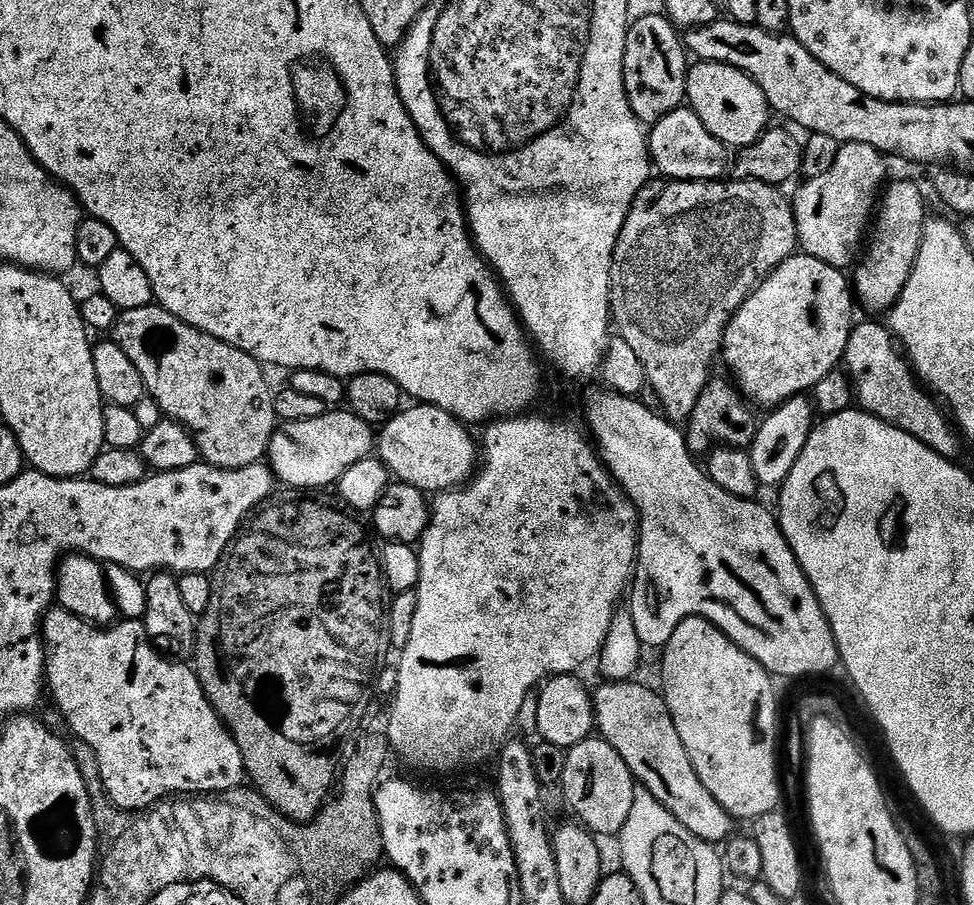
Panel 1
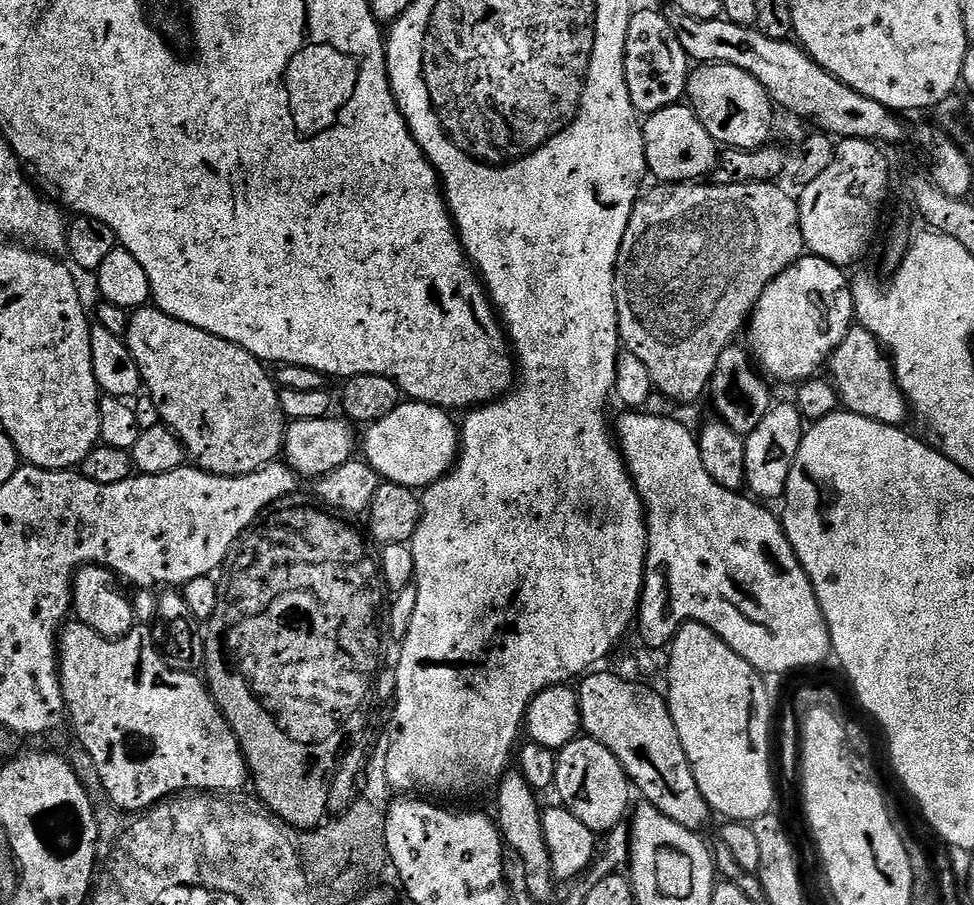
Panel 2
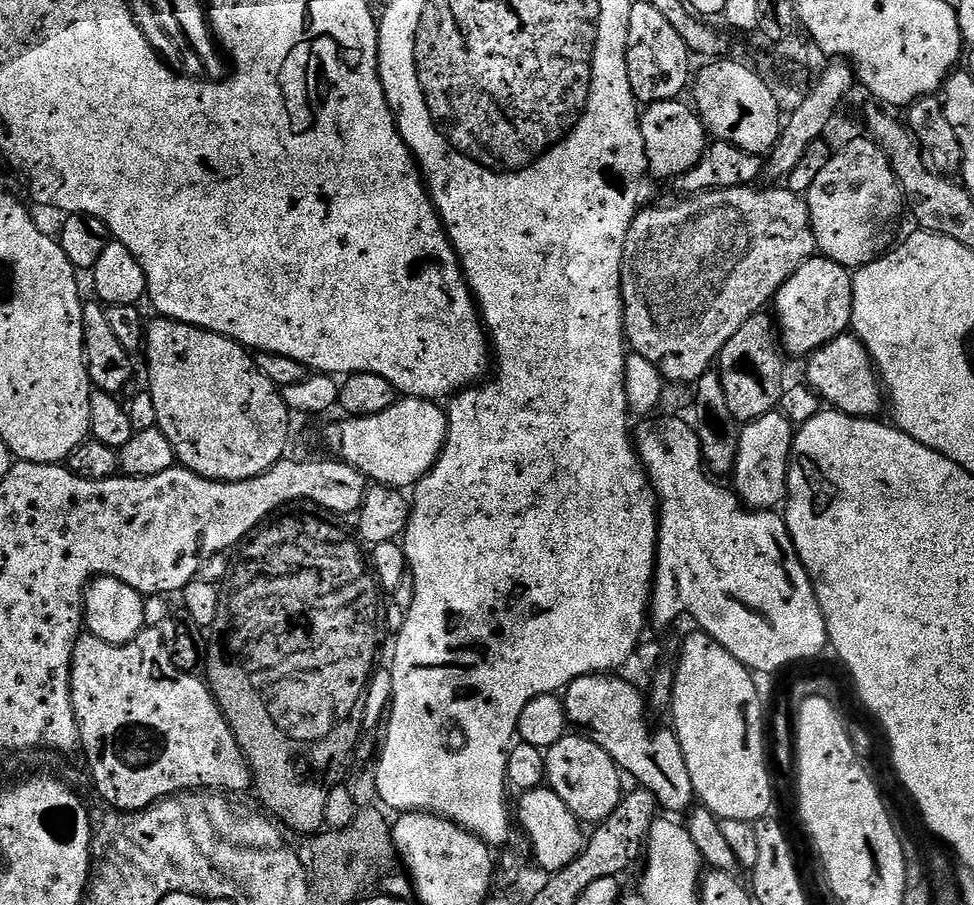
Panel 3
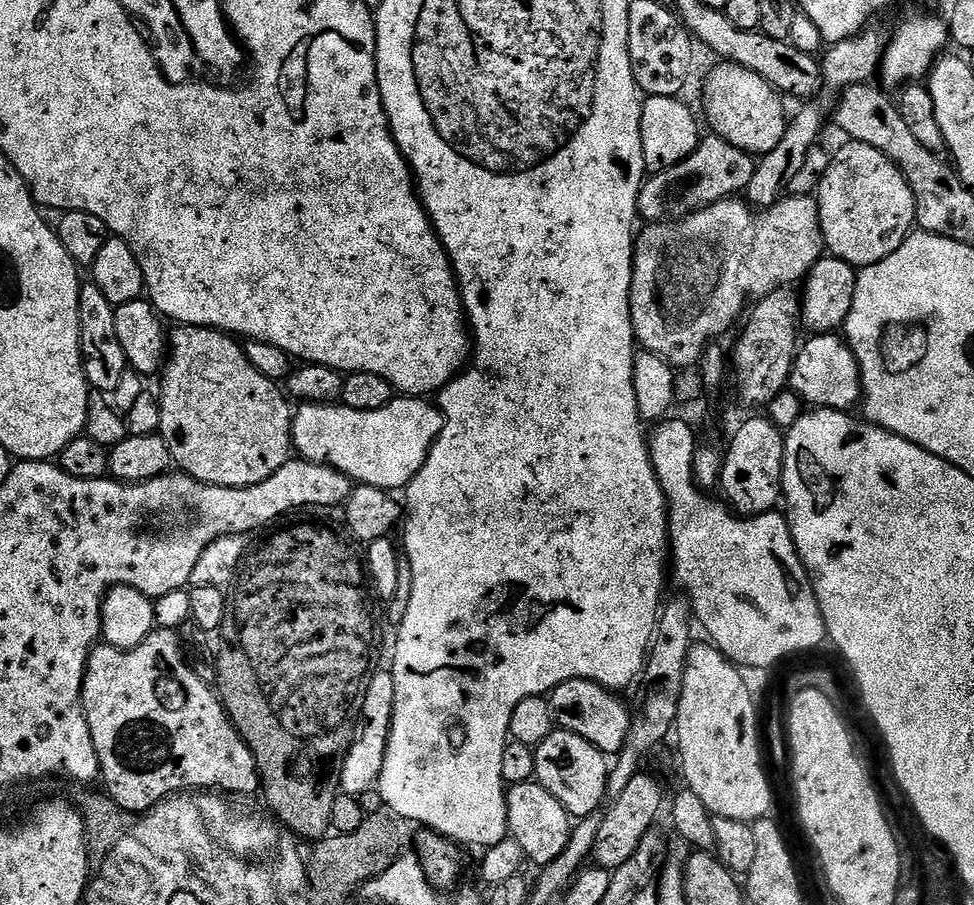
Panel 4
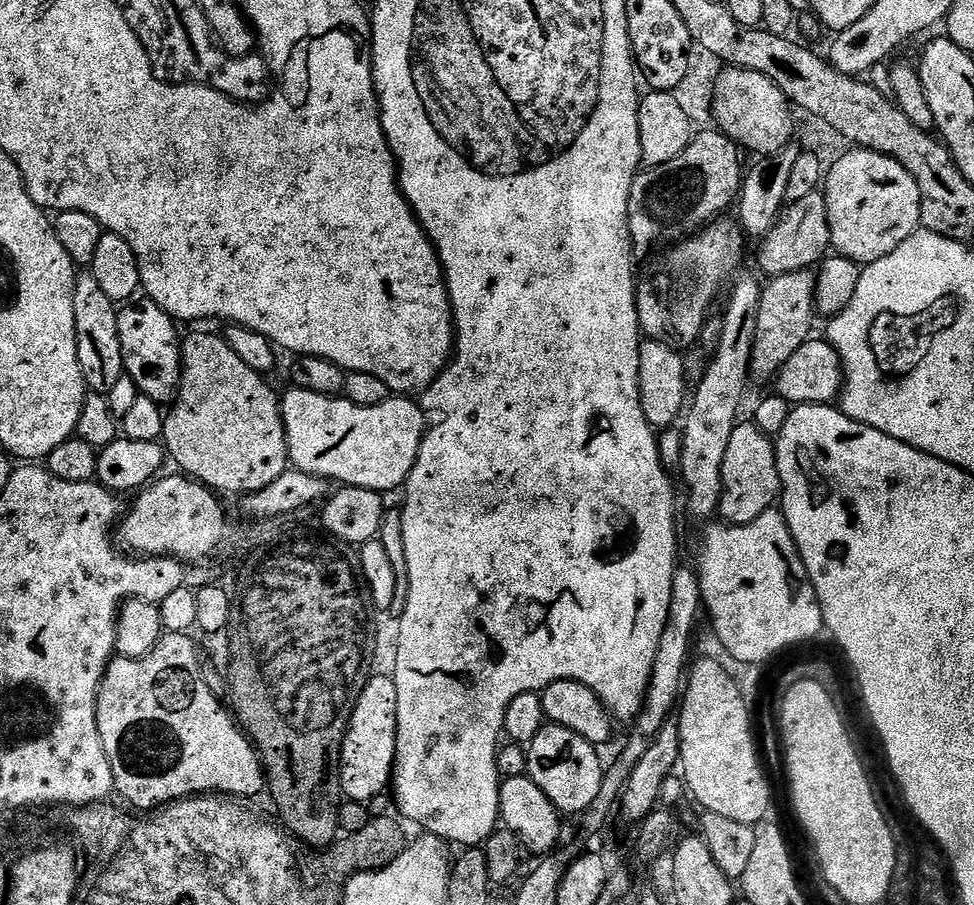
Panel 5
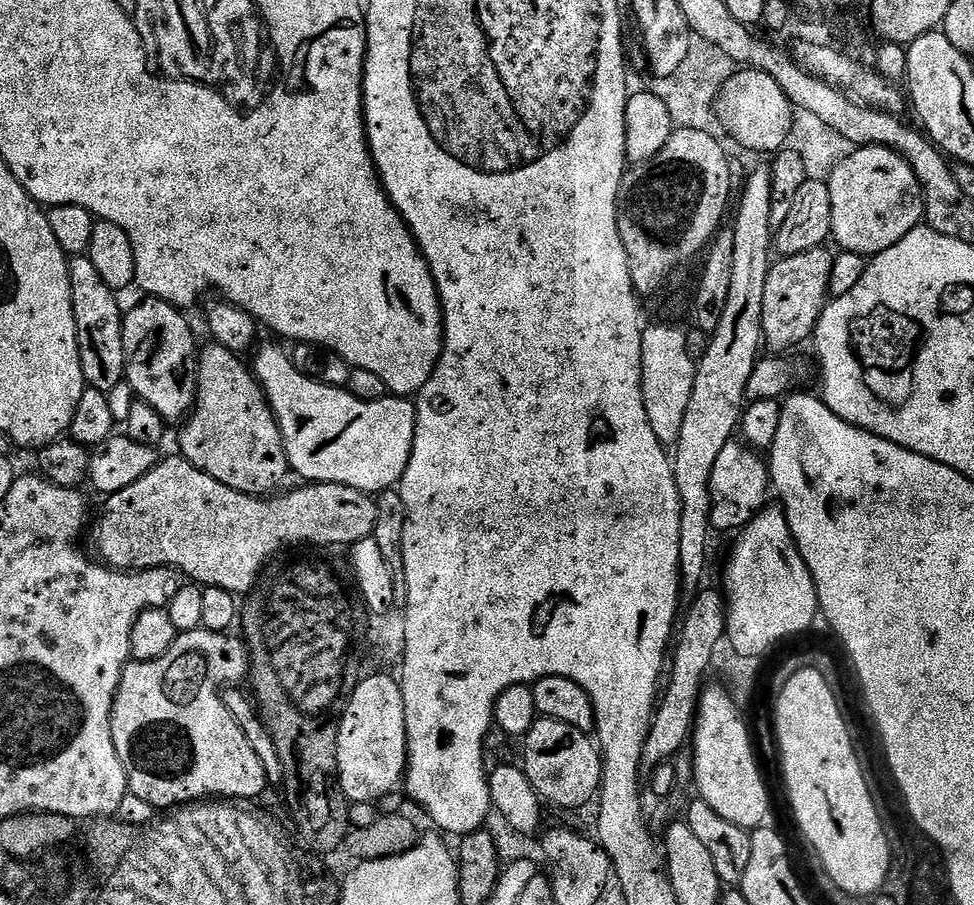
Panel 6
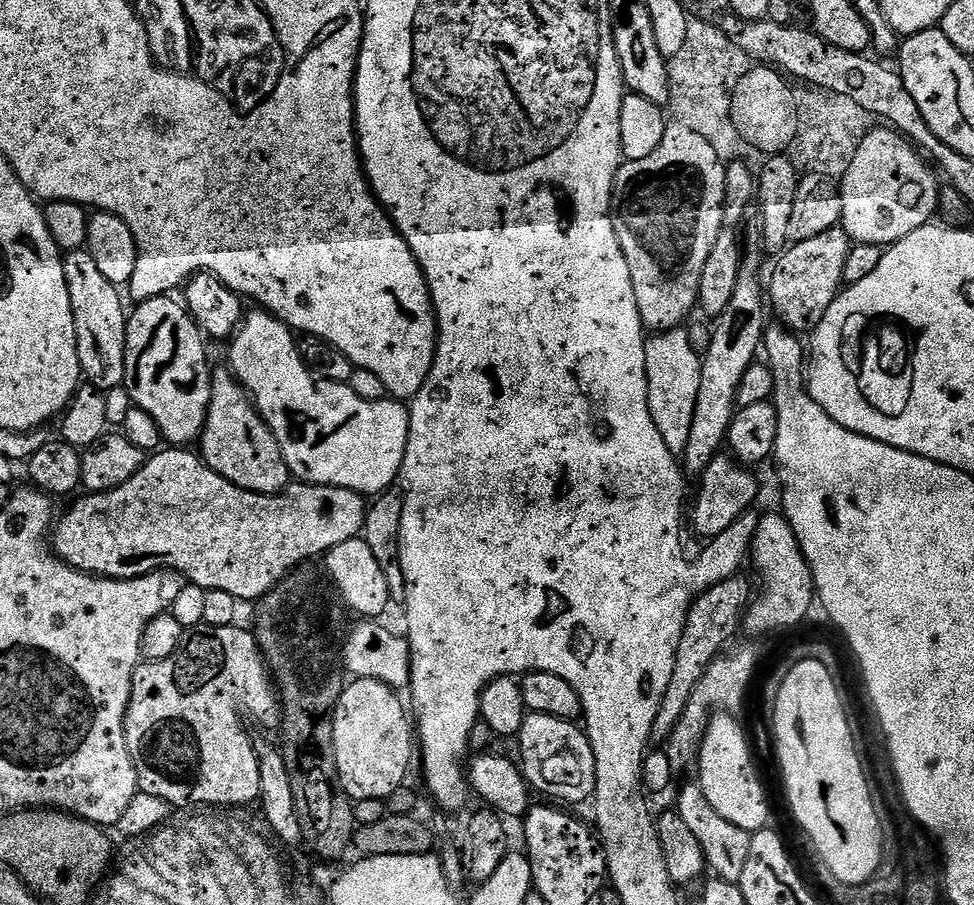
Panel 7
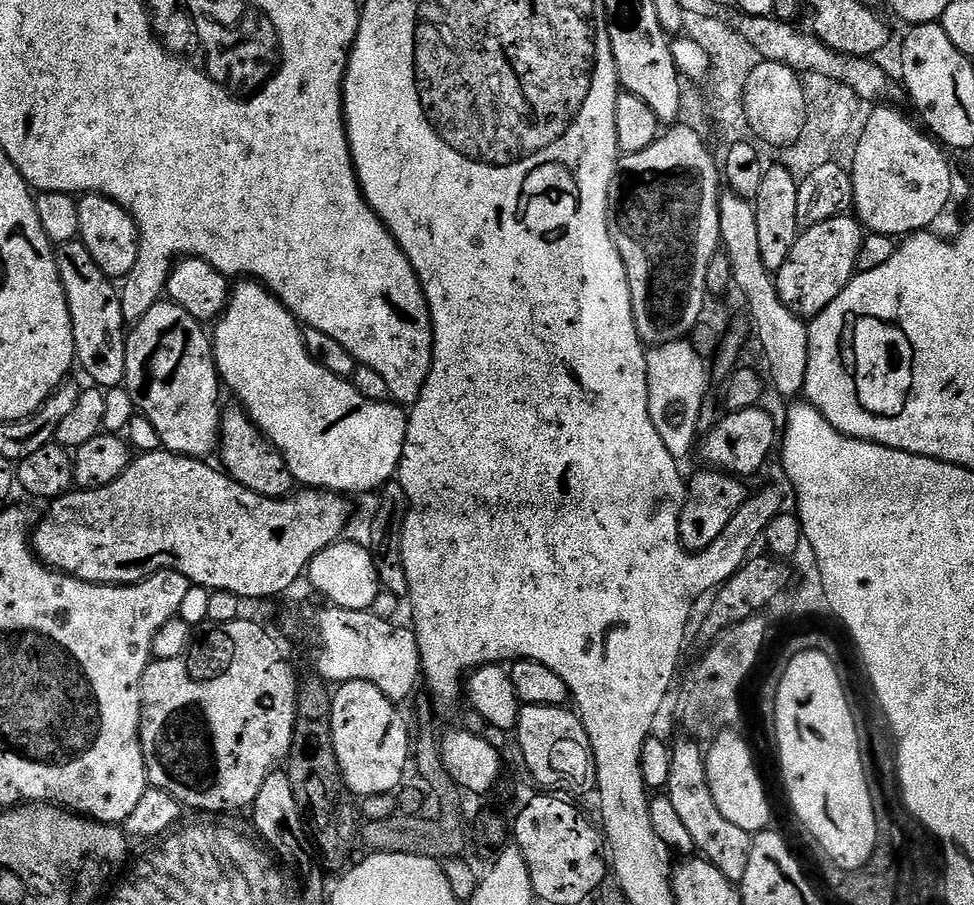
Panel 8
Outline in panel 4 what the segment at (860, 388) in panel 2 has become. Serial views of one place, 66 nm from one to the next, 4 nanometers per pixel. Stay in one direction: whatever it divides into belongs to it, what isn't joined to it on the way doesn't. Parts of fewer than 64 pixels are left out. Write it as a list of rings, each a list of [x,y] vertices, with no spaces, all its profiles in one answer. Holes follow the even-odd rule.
[[[812,334],[799,345],[796,353],[796,361],[792,367],[792,379],[790,381],[791,391],[797,392],[805,405],[816,408],[833,408],[836,412],[853,411],[852,407],[859,405],[862,400],[860,391],[860,367],[856,361],[855,354],[848,341],[840,334]]]

